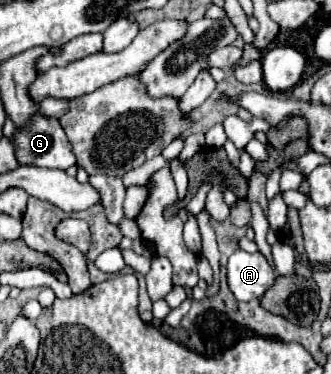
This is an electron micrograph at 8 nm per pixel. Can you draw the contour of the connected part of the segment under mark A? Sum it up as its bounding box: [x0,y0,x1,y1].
[228,250,276,302]

